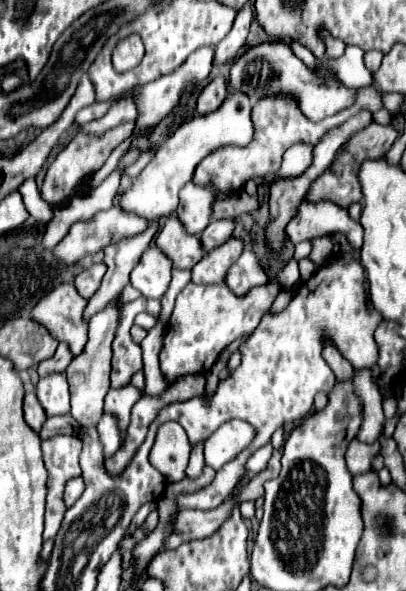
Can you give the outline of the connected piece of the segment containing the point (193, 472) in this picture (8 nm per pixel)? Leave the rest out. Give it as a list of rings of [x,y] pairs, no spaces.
[[[198,444],[192,454],[190,454],[190,462],[188,462],[188,468],[186,468],[186,476],[188,478],[196,478],[202,474],[202,468],[204,468],[204,456],[202,456],[202,444]]]

